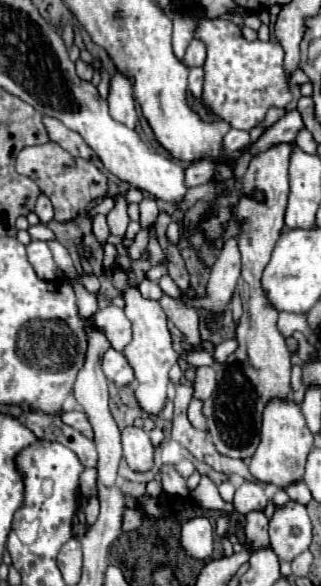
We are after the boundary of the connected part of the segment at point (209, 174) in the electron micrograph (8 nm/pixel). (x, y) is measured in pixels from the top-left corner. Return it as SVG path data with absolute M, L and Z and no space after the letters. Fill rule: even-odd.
M200 160L194 162L190 166L186 166L186 174L184 174L184 182L188 188L198 186L198 184L206 184L214 178L216 174L216 164L210 160Z

